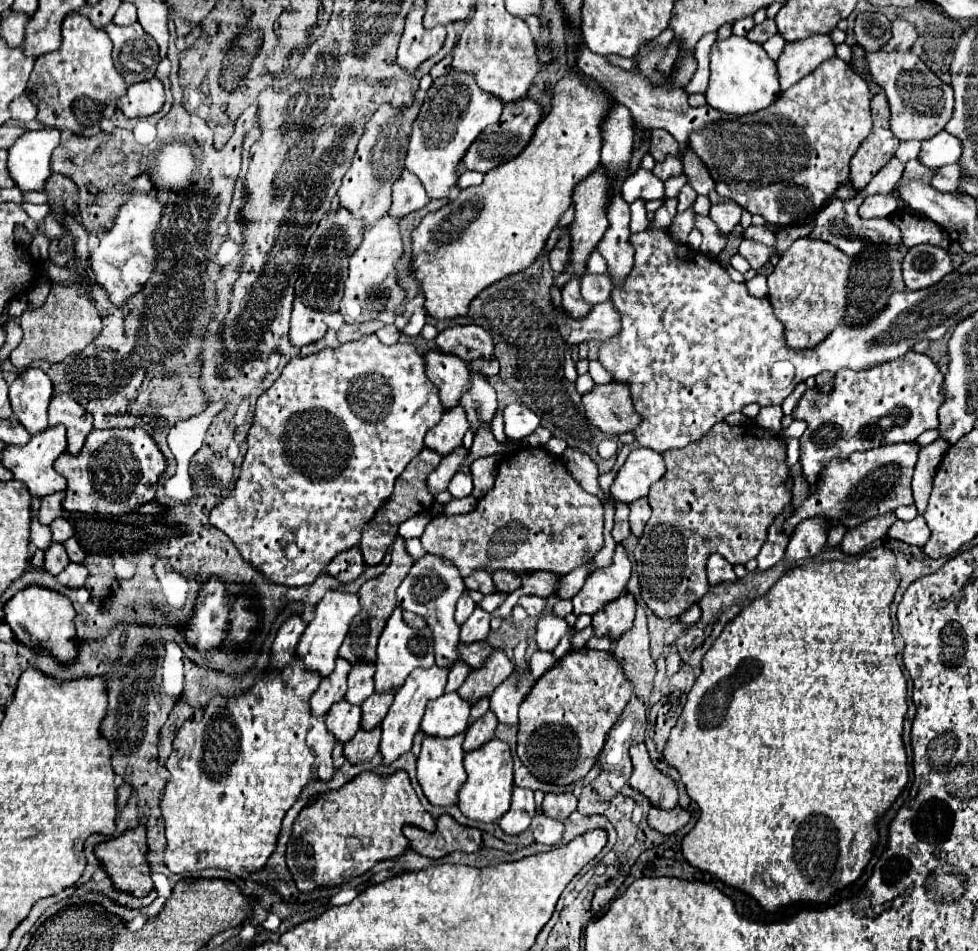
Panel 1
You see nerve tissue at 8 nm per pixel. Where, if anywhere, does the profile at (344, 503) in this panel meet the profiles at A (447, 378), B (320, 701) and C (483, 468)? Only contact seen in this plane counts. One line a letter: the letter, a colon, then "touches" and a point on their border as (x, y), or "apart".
A: touches (432, 382)
B: apart
C: apart

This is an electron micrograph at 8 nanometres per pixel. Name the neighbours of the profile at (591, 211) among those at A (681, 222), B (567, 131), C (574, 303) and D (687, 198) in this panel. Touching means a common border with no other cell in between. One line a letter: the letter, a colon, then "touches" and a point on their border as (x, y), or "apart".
A: apart
B: touches (579, 182)
C: touches (570, 277)
D: apart

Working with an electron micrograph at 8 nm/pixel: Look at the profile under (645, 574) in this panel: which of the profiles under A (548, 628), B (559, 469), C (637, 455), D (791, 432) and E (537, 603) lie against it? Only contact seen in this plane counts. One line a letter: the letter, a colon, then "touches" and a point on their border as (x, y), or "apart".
A: apart
B: apart
C: touches (661, 476)
D: touches (779, 440)
E: apart

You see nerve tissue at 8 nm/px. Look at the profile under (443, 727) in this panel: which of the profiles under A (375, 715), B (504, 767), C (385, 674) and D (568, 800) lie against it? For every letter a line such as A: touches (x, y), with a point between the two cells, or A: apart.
A: apart
B: apart
C: apart
D: apart

